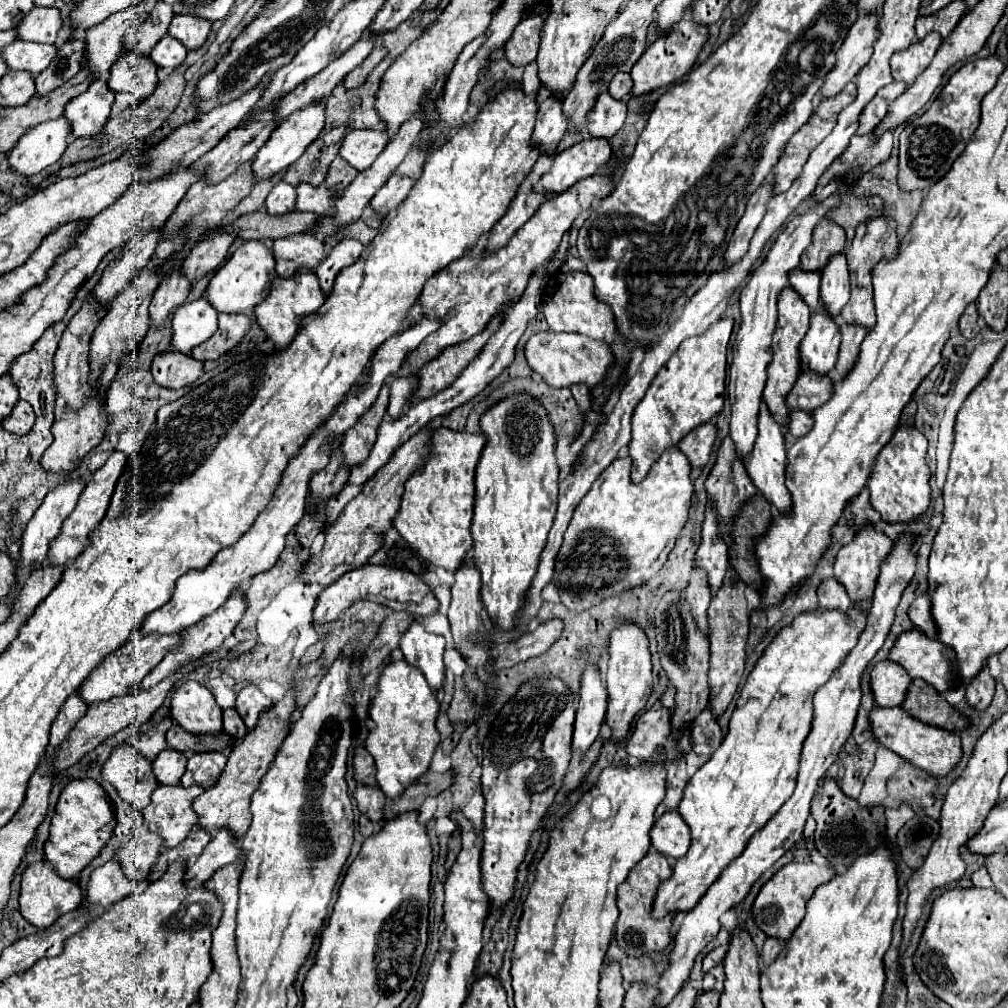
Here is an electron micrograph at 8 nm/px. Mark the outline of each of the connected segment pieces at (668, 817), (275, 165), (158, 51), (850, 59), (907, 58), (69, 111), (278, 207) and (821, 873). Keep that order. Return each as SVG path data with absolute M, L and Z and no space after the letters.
M676 810L664 812L650 830L652 846L664 854L680 858L690 848L690 828L682 822L682 816Z
M316 102L314 106L306 106L306 110L298 110L298 114L290 114L290 118L286 118L286 122L282 122L278 126L278 130L272 132L268 142L256 154L256 160L252 164L254 178L256 180L270 178L272 174L286 170L292 162L296 162L306 152L306 148L314 142L314 138L320 136L320 132L324 130L324 122L326 122L326 104L324 102Z
M164 34L164 38L160 38L160 42L150 52L150 58L160 68L176 68L186 58L186 52L188 50L182 46L182 42L178 42L170 34Z
M872 12L860 16L848 30L846 40L836 54L838 64L826 76L826 82L822 86L822 98L838 94L850 80L856 78L860 68L868 64L876 40L878 40L878 14Z
M926 34L922 42L912 42L912 46L908 46L906 50L892 54L890 66L892 66L894 80L912 84L918 78L918 74L930 64L940 44L942 38L938 38L938 34Z
M94 80L84 94L72 98L66 106L66 118L72 124L72 134L94 136L102 130L114 104L114 92L104 80Z
M278 182L266 198L266 208L270 214L288 214L294 210L294 202L296 202L296 188L286 182Z
M792 862L786 864L780 872L776 872L760 890L754 906L752 916L754 922L766 932L766 936L776 936L782 940L788 940L792 932L798 928L798 924L804 918L806 902L812 898L814 890L820 884L826 884L830 878L834 878L836 872L828 866L816 866L812 862Z

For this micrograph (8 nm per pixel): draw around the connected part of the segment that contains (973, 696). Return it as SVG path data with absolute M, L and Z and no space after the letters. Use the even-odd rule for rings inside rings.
M984 668L968 686L966 686L966 702L976 710L986 710L994 696L994 680L988 674L988 668Z

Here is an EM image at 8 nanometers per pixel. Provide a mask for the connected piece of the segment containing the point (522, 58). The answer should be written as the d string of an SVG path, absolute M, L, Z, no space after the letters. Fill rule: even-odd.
M536 16L536 18L526 18L516 26L516 30L512 32L512 38L504 48L506 58L512 66L526 66L532 60L536 60L542 24L544 24L544 18Z

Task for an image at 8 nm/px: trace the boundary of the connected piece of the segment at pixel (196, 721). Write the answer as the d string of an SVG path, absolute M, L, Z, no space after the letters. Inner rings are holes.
M192 680L182 682L172 694L170 716L194 734L216 734L222 730L222 708L206 686Z

